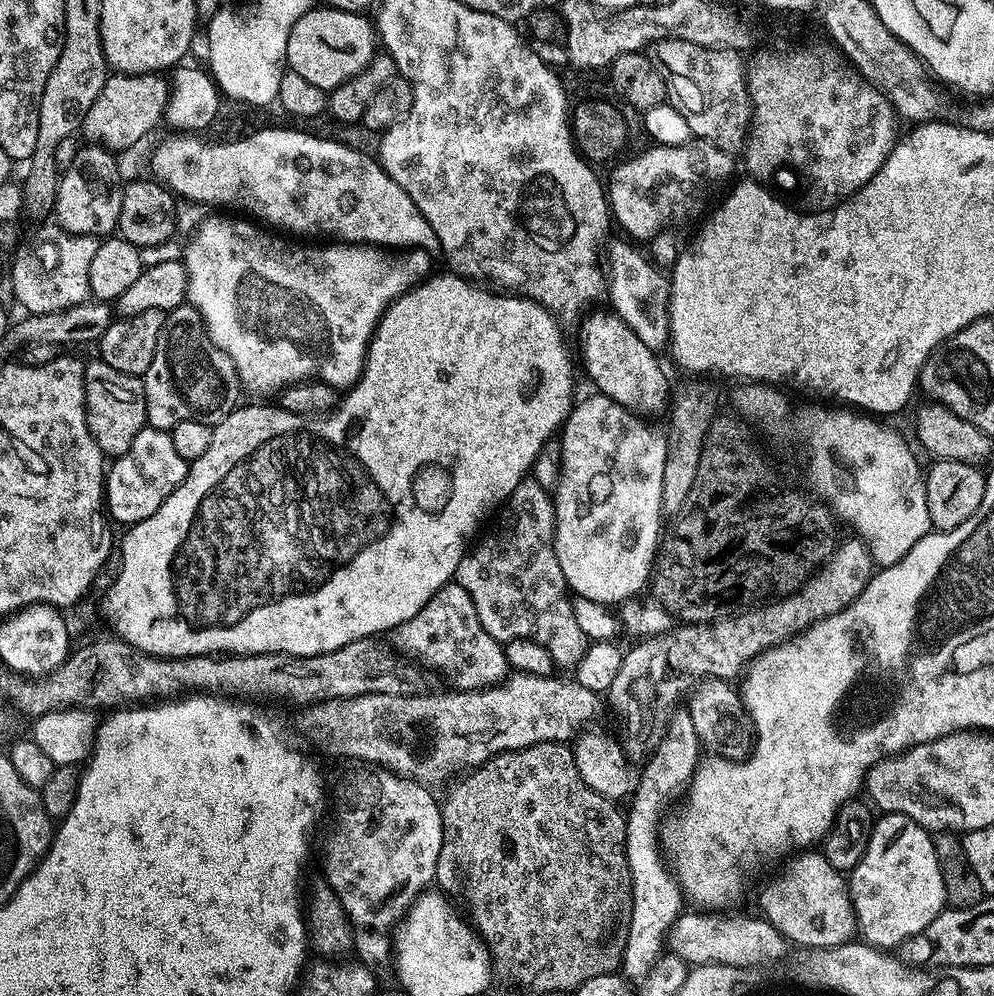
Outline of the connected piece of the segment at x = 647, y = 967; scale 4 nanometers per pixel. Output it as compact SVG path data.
M640 804L636 816L625 817L624 844L632 882L632 910L622 974L628 980L643 980L648 976L663 953L667 930L669 933L683 909L683 892L675 877L671 876L660 849L660 827L661 824L652 824L652 812L648 812L644 804Z

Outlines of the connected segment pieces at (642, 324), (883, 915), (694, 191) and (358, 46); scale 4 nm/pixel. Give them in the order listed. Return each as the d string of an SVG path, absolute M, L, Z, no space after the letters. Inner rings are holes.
M613 239L607 245L606 262L608 265L608 299L612 302L611 309L621 317L623 322L634 330L636 336L651 350L658 352L669 343L669 281L667 277L643 254L634 248L629 241Z
M889 812L889 815L892 821L882 824L876 820L873 823L866 854L862 854L858 866L850 873L850 895L859 935L861 932L864 935L861 937L868 944L880 950L892 950L895 944L900 944L919 932L921 935L946 908L942 874L928 829L901 812Z
M696 138L676 147L650 147L645 147L634 162L611 169L609 176L612 177L606 180L611 215L615 223L620 223L636 242L648 242L665 231L672 216L680 224L698 219L721 199L726 185L733 179L733 157L705 139Z
M312 8L294 24L288 36L292 44L292 56L287 65L293 72L302 75L306 82L330 92L350 77L366 68L375 55L376 32L373 23L352 12L334 8Z

